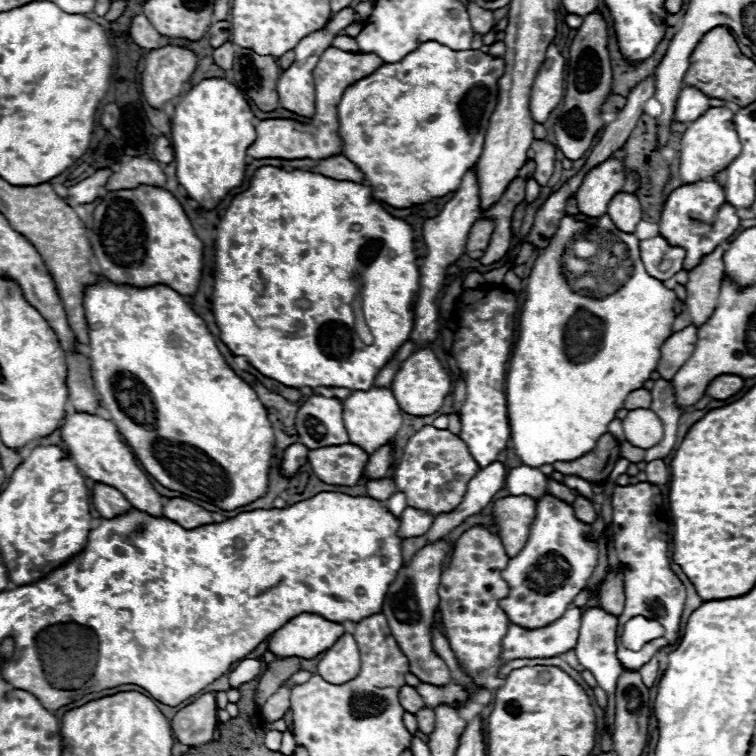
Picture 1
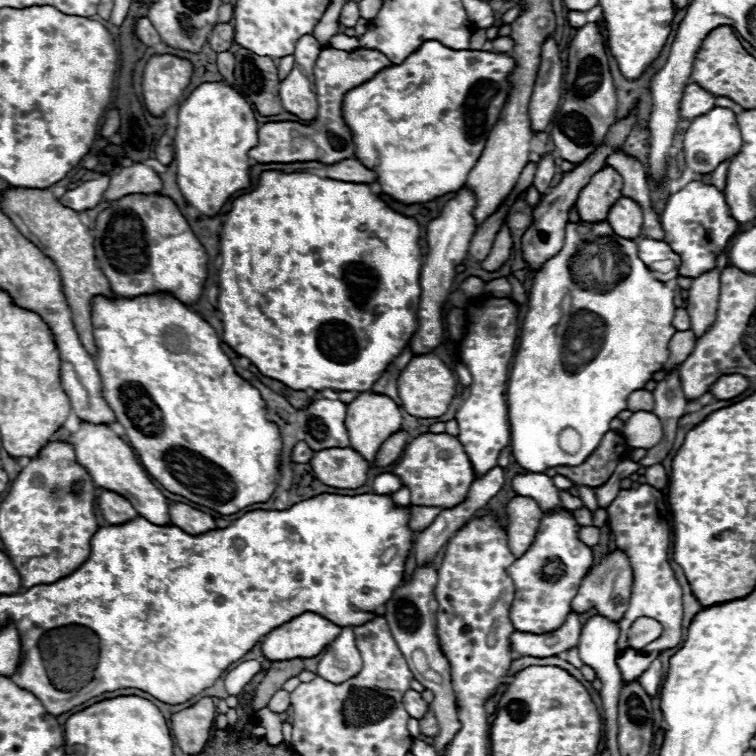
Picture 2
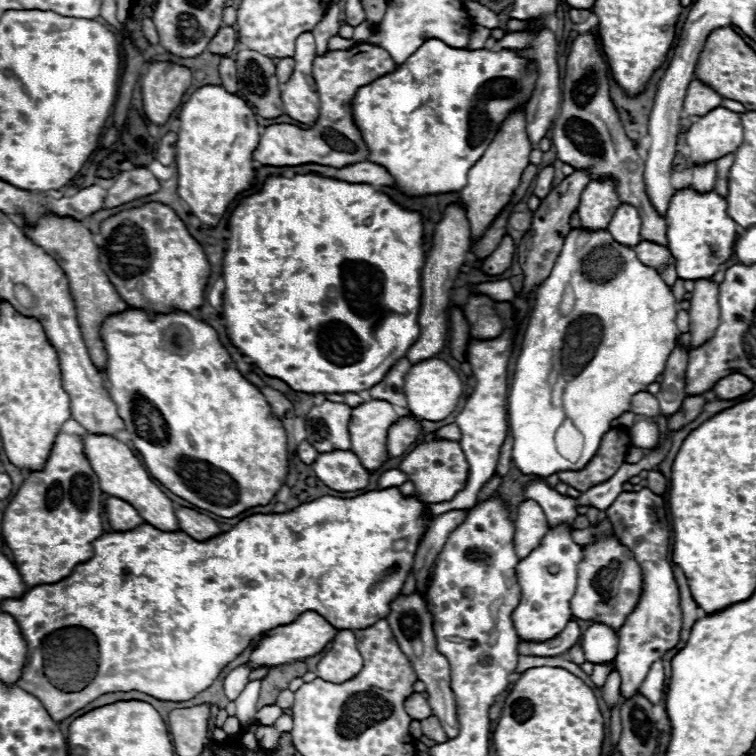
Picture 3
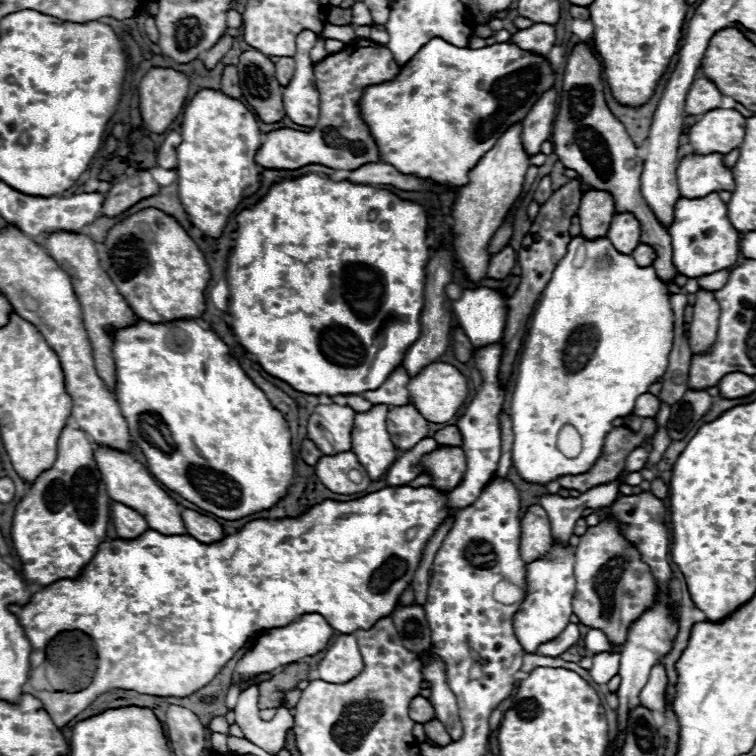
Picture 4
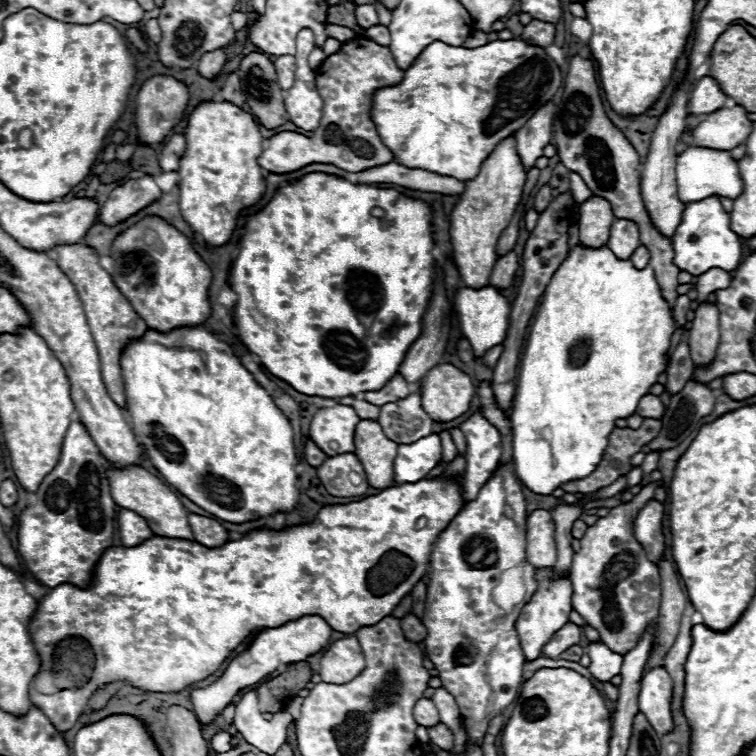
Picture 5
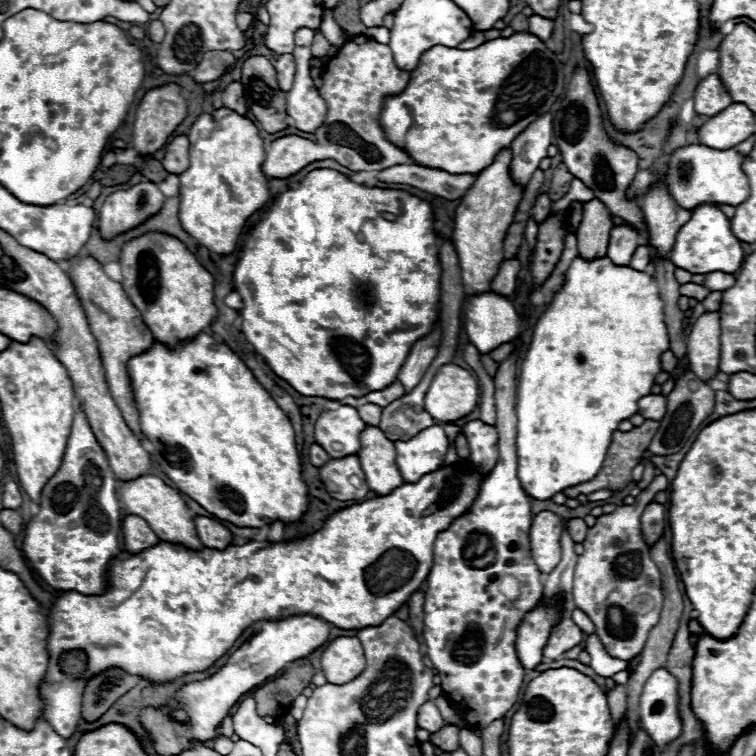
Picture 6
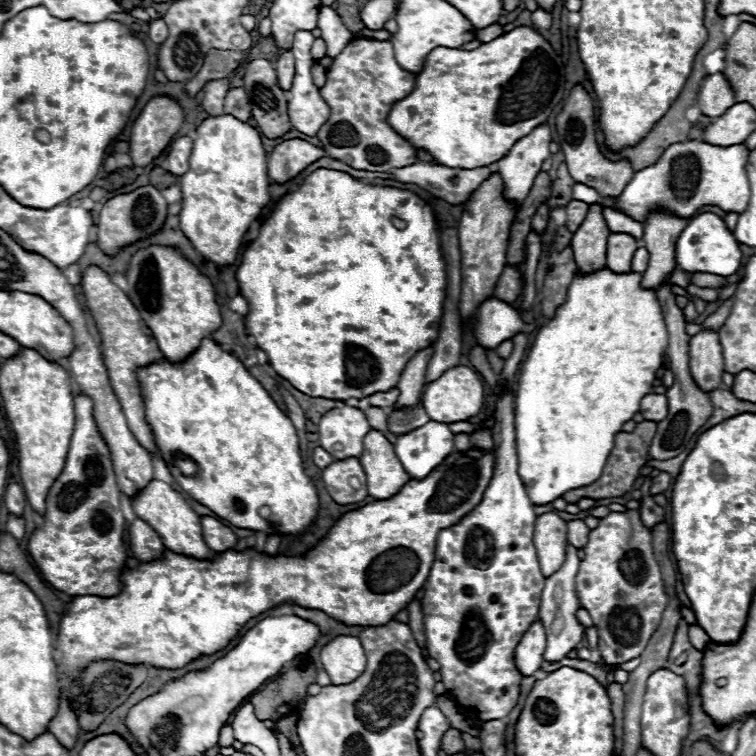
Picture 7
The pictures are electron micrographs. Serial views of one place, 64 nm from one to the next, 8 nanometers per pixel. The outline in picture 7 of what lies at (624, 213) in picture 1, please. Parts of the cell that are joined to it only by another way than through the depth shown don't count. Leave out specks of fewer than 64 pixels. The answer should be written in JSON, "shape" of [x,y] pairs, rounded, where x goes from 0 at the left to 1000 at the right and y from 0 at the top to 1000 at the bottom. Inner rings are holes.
{"shape":[[[831,310],[804,312],[804,344],[802,352],[815,362],[836,360],[836,339],[847,328],[847,320]]]}

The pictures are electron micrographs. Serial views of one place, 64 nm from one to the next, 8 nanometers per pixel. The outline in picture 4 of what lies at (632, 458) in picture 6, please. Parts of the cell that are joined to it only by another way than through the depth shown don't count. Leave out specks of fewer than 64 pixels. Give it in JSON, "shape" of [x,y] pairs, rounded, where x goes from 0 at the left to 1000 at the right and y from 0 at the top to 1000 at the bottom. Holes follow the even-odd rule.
{"shape":[[[852,553],[852,561],[844,571],[836,571],[833,566],[812,566],[810,571],[804,571],[796,603],[786,616],[772,630],[743,630],[738,640],[749,648],[775,651],[786,643],[812,638],[817,627],[828,619],[831,601],[847,593],[852,582],[862,582],[868,569],[870,561],[865,553]]]}

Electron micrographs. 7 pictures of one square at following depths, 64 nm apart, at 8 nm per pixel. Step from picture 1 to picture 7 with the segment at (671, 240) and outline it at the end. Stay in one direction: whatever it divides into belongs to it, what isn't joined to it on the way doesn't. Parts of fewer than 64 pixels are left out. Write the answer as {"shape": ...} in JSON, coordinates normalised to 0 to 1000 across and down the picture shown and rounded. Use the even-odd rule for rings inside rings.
{"shape":[[[929,280],[913,291],[894,320],[894,347],[910,360],[939,360],[950,365],[966,365],[979,354],[981,333],[974,315],[960,302],[958,291],[944,280]]]}

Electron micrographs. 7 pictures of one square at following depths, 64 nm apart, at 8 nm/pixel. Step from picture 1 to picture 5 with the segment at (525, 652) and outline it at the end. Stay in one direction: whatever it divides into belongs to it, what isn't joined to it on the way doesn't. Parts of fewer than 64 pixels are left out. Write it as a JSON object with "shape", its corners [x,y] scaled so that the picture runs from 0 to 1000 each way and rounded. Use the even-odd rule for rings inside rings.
{"shape":[[[749,823],[730,844],[728,849],[717,857],[717,865],[722,870],[738,870],[746,860],[751,860],[754,854],[765,852],[770,844],[770,833],[757,823]]]}

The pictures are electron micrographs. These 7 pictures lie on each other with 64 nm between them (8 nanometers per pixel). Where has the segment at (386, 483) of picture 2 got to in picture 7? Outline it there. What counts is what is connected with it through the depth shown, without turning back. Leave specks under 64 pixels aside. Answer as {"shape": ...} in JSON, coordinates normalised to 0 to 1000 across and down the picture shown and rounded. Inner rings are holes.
{"shape":[[[569,556],[556,566],[529,574],[521,598],[545,632],[563,632],[601,598],[601,574],[590,561]]]}

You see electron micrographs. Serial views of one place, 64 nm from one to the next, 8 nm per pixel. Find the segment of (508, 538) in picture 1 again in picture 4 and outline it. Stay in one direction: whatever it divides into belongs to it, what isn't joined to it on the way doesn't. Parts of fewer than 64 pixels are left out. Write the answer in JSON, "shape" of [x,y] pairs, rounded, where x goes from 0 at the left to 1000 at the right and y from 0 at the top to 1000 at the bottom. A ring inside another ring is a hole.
{"shape":[[[701,669],[690,683],[688,735],[693,743],[706,743],[725,733],[730,722],[728,688],[717,669]]]}

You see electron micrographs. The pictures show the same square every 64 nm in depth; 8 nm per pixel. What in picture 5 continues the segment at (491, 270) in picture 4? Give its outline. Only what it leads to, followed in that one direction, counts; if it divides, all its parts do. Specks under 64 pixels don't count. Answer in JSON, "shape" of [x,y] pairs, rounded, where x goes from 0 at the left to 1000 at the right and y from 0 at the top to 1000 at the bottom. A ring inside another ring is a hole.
{"shape":[[[680,333],[661,339],[651,354],[648,365],[648,378],[651,381],[675,381],[683,368],[683,357],[688,354],[688,344]]]}

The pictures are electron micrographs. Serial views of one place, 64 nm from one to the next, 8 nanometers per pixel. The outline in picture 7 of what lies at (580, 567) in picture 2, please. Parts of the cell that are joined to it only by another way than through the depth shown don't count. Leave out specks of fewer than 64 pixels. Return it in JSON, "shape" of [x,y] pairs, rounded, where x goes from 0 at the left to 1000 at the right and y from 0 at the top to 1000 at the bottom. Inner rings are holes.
{"shape":[[[714,820],[704,825],[704,831],[693,839],[693,847],[683,854],[683,884],[690,889],[690,894],[704,894],[709,886],[717,884],[717,865],[722,857],[722,836]]]}

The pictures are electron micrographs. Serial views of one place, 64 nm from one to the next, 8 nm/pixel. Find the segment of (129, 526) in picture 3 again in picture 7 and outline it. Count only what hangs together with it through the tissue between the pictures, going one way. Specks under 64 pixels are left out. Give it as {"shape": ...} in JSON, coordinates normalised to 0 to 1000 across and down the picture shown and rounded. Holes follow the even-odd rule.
{"shape":[[[180,685],[172,693],[172,730],[185,743],[201,743],[209,741],[217,733],[217,720],[212,709],[185,685]]]}

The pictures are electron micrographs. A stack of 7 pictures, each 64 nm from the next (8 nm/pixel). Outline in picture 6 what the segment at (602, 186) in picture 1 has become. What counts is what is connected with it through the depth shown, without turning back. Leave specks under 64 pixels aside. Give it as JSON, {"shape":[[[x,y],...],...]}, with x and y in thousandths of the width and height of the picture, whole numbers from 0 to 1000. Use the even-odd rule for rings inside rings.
{"shape":[[[791,262],[775,267],[770,294],[762,304],[765,339],[772,344],[799,341],[807,304],[810,304],[810,291],[804,275]]]}

